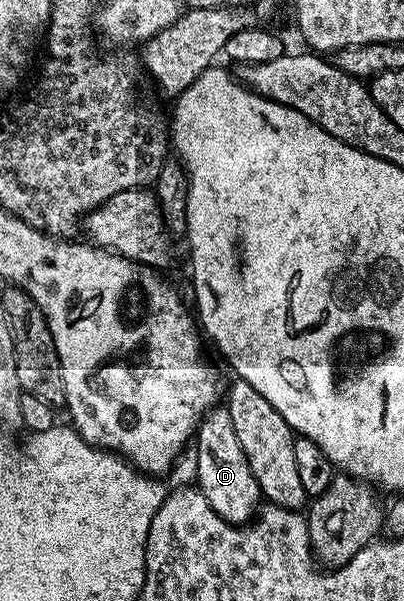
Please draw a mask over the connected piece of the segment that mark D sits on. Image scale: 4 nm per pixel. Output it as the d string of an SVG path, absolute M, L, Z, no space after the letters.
M212 407L203 414L193 438L193 452L194 476L199 477L197 488L205 495L209 507L231 525L248 524L260 508L261 494L253 471L249 471L249 459L245 459L245 451L241 451L241 443L237 443L237 431L233 431L233 419L227 408Z

